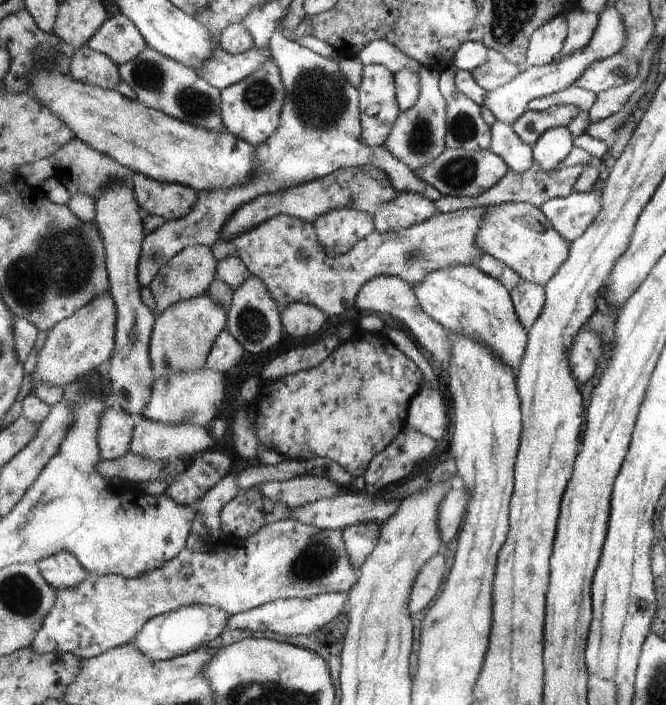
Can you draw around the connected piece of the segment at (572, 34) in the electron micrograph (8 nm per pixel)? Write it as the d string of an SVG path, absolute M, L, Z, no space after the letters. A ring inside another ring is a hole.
M578 7L564 12L562 15L566 24L566 37L554 60L559 60L559 56L567 56L581 50L591 40L598 21L597 14L584 12Z

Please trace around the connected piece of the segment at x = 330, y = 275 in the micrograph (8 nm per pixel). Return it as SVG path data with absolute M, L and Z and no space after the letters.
M487 207L468 208L439 213L399 232L380 233L376 230L347 254L329 252L321 244L314 224L287 214L267 220L231 242L249 272L267 286L281 309L290 304L312 304L327 316L339 316L356 306L361 288L378 276L396 276L417 286L429 276L429 272L459 264L476 264L484 253L481 244L477 244L477 236L485 224L485 212Z

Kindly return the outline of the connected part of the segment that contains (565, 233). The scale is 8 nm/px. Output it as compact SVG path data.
M600 190L587 193L571 193L565 198L548 198L541 204L541 212L552 227L568 242L583 236L585 228L601 212Z

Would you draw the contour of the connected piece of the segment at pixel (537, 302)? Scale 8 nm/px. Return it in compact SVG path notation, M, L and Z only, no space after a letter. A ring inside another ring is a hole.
M521 279L517 288L510 290L517 316L526 329L531 330L541 318L543 310L543 285Z

